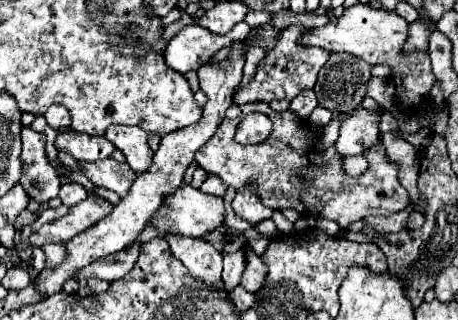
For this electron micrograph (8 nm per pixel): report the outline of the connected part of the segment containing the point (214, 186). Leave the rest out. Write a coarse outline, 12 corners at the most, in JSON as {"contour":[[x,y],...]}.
{"contour":[[214,176],[200,186],[200,192],[220,196],[226,194],[226,184]]}

